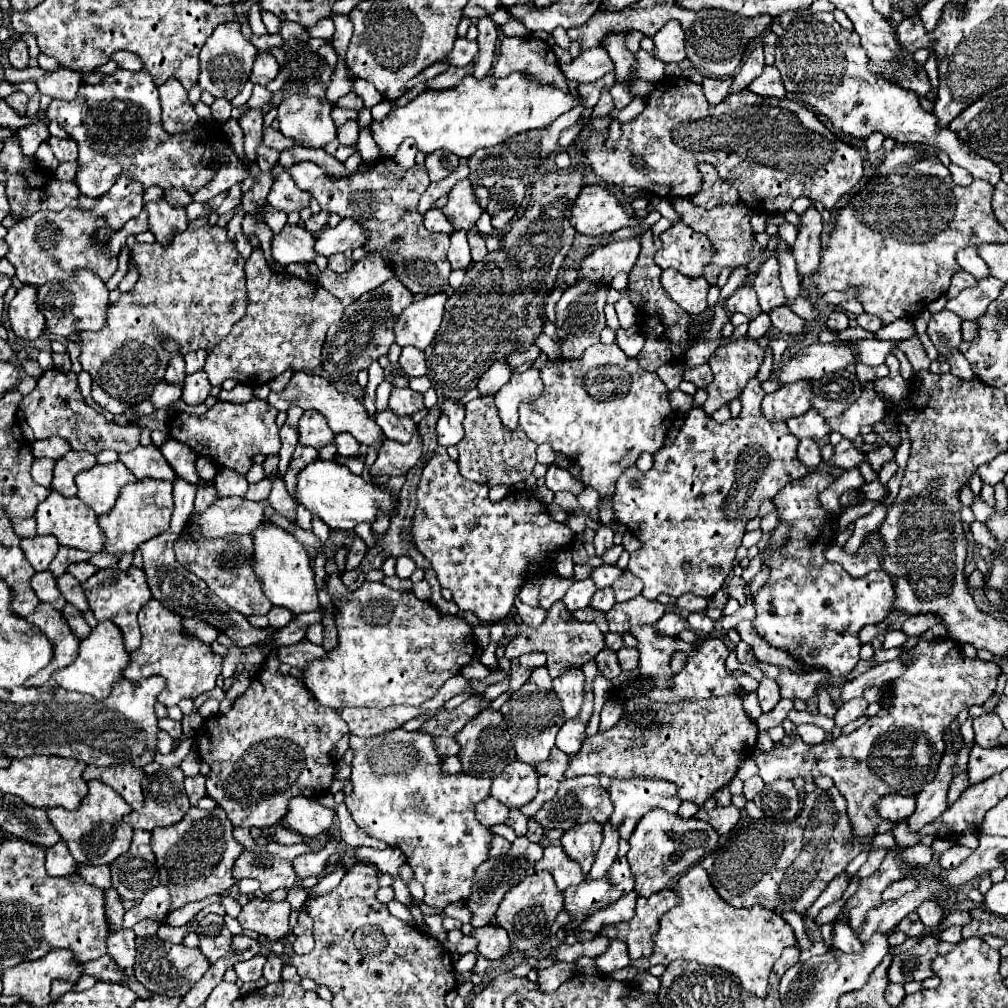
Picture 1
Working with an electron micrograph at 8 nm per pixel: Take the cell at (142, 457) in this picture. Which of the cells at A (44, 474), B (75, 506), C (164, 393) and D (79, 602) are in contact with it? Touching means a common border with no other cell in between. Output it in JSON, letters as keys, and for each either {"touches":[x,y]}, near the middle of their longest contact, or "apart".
{"A":"apart","B":"apart","C":"apart","D":"apart"}

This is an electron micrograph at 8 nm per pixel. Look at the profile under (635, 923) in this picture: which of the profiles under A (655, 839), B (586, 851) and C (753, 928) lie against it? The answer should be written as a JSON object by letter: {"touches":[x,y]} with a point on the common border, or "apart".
{"A":{"touches":[653,893]},"B":"apart","C":{"touches":[658,924]}}

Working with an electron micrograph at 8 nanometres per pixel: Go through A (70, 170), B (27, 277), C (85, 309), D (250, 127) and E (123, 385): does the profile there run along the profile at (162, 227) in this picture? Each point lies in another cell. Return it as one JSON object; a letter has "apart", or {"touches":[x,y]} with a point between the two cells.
{"A":"apart","B":{"touches":[147,217]},"C":"apart","D":"apart","E":{"touches":[172,238]}}

